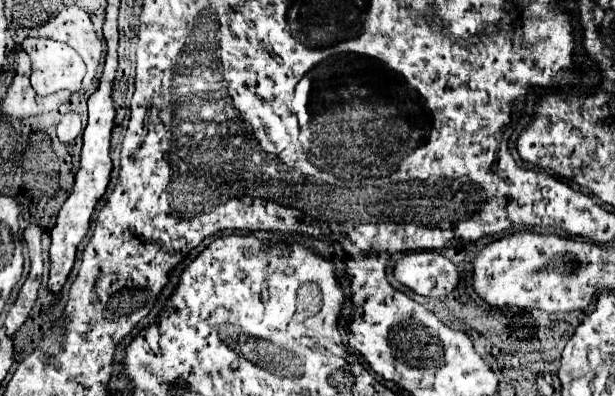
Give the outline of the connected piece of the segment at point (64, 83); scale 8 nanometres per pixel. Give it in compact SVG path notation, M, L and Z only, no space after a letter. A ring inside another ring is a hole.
M28 37L22 43L24 51L30 55L32 59L32 89L40 95L40 97L48 97L60 89L68 89L68 91L80 91L82 89L82 79L86 73L86 65L82 61L82 57L66 43L60 41L52 41L52 39L32 39Z

